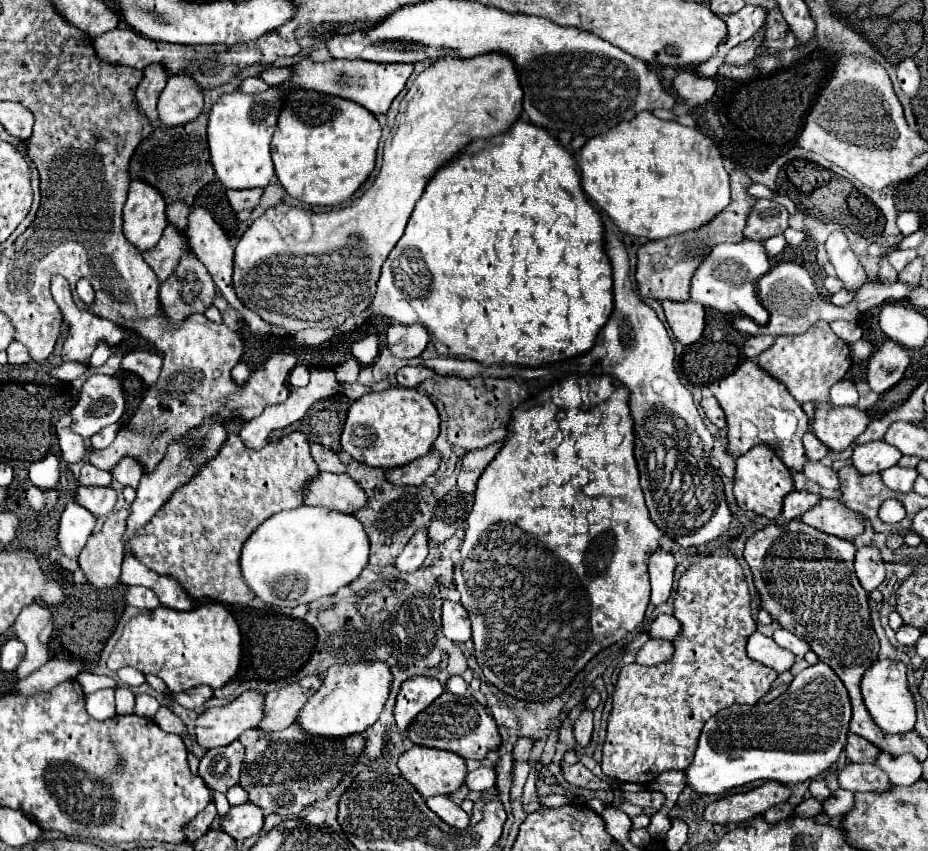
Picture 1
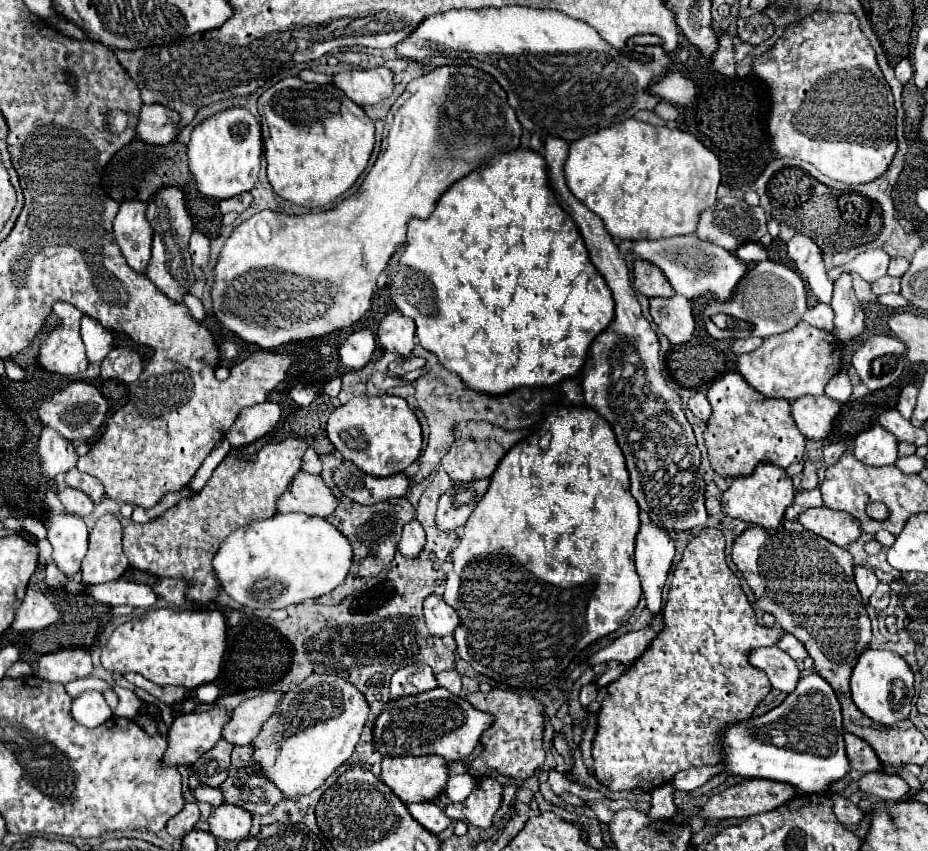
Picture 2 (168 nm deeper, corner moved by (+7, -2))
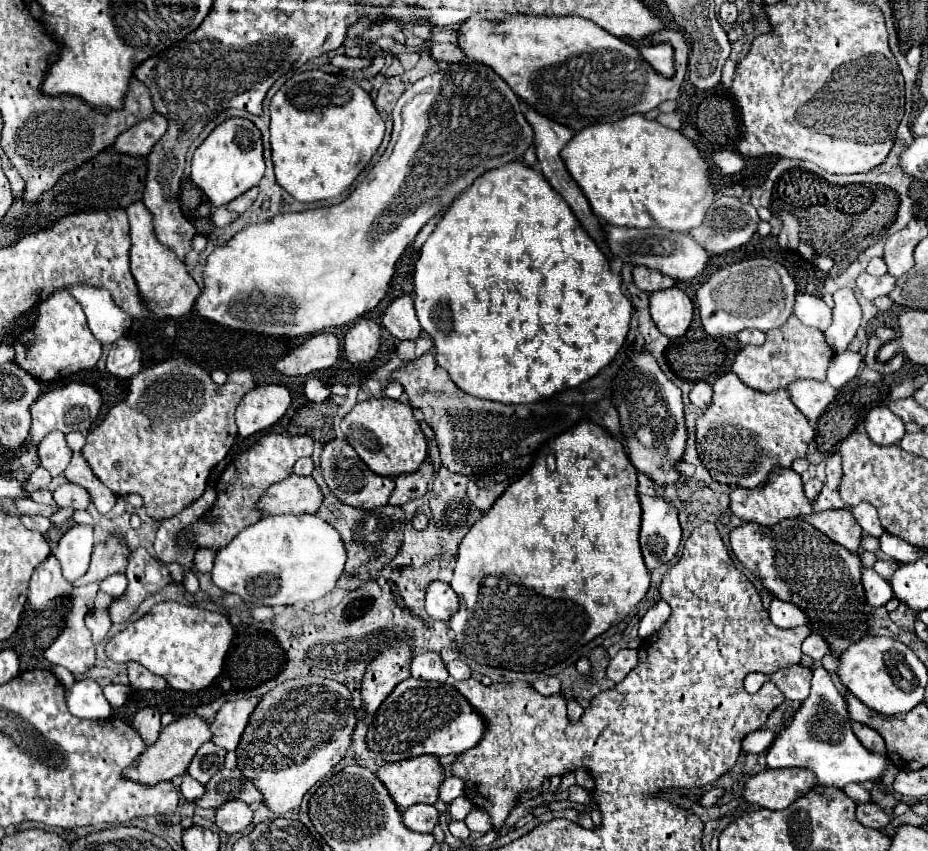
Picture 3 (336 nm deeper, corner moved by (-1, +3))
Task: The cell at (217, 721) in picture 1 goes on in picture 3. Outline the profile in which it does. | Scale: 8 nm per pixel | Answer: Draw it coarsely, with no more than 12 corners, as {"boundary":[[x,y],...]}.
{"boundary":[[187,715],[125,769],[135,783],[183,775],[211,741],[209,723]]}

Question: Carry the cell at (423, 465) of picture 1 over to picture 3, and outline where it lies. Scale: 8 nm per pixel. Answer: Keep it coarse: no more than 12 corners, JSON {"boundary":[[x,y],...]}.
{"boundary":[[345,439],[325,443],[319,467],[345,505],[387,505],[393,479],[375,475]]}

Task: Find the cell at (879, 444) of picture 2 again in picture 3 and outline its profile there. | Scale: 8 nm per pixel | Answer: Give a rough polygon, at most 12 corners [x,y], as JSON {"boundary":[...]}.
{"boundary":[[885,405],[865,413],[865,429],[877,445],[895,445],[903,421]]}

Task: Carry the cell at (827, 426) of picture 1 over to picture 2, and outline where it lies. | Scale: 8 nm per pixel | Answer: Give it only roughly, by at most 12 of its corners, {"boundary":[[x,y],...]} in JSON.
{"boundary":[[827,396],[791,402],[809,440],[827,440],[841,404]]}

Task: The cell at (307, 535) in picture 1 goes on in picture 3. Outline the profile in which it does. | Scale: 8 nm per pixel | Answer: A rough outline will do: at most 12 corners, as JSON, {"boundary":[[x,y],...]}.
{"boundary":[[317,515],[261,517],[213,583],[253,605],[325,597],[345,567]]}

